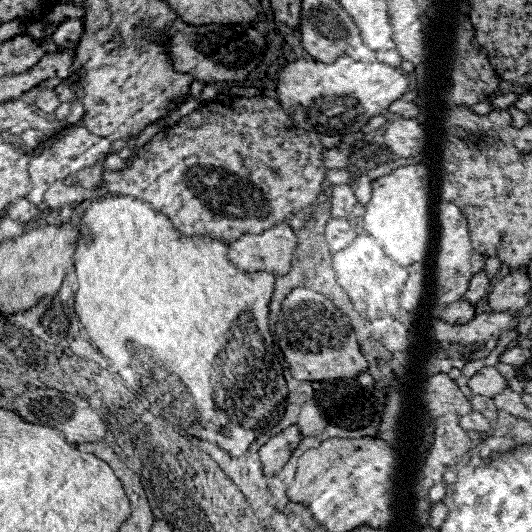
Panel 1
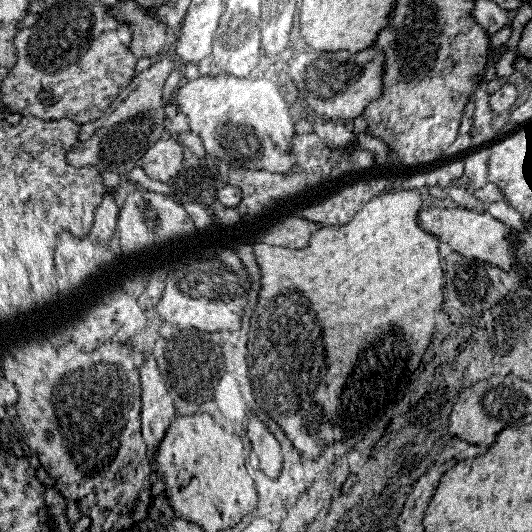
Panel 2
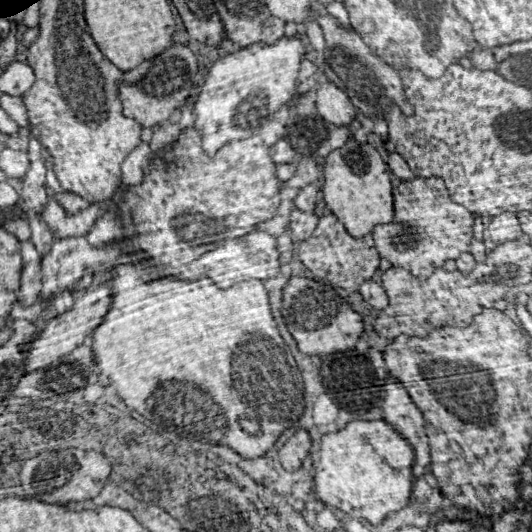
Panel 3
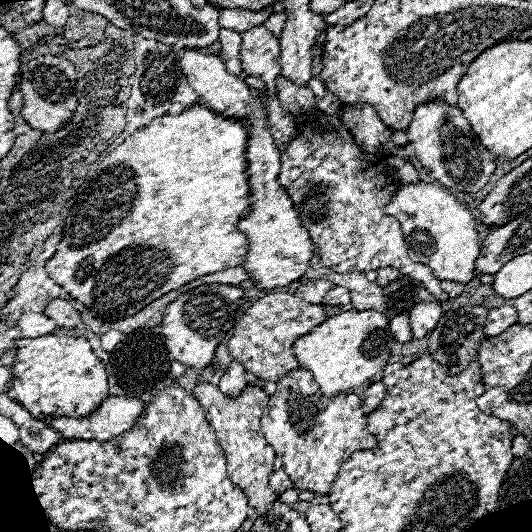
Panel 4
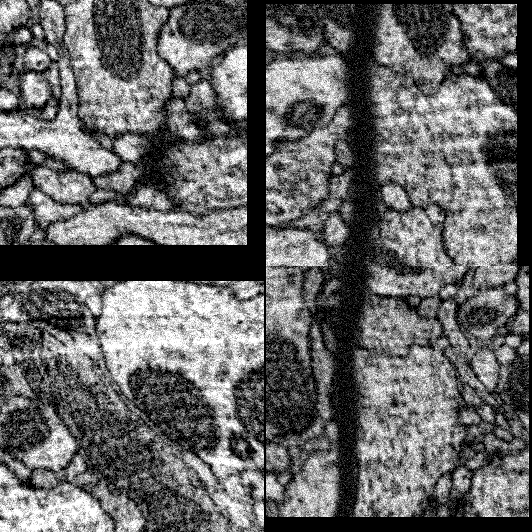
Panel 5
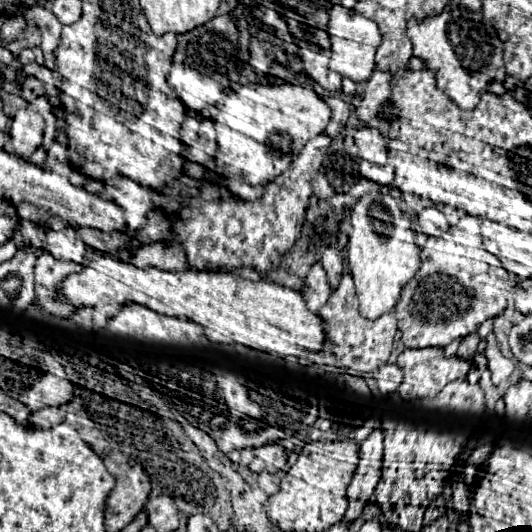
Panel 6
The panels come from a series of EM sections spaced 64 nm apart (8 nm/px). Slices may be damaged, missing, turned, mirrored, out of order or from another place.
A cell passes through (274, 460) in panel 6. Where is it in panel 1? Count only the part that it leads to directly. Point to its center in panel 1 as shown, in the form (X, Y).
(276, 453)

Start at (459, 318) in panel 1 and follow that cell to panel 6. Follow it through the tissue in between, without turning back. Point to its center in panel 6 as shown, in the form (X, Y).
(468, 347)

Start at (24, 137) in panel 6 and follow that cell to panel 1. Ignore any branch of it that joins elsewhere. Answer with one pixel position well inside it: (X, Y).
(46, 101)

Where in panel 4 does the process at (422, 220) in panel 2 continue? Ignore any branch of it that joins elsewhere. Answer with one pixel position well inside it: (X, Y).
(280, 250)

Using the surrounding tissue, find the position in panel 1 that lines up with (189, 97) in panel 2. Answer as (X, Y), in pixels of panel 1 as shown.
(387, 84)

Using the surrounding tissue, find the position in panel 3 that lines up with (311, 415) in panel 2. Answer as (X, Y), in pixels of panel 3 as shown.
(247, 419)

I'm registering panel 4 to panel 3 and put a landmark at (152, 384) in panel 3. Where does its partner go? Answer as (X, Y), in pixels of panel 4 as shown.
(140, 166)

